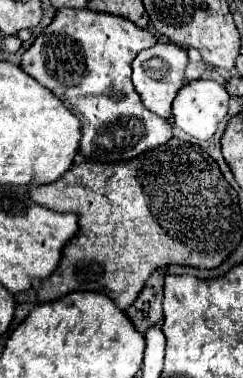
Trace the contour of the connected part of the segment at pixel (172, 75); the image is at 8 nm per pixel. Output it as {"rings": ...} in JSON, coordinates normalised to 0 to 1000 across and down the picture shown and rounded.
{"rings":[[[650,111],[609,132],[584,132],[551,169],[543,169],[543,217],[560,228],[560,243],[576,249],[593,280],[667,307],[667,312],[700,312],[700,280],[708,265],[724,259],[741,228],[757,222],[757,180],[774,164],[774,143],[757,127],[741,127],[733,116],[708,111]]]}

